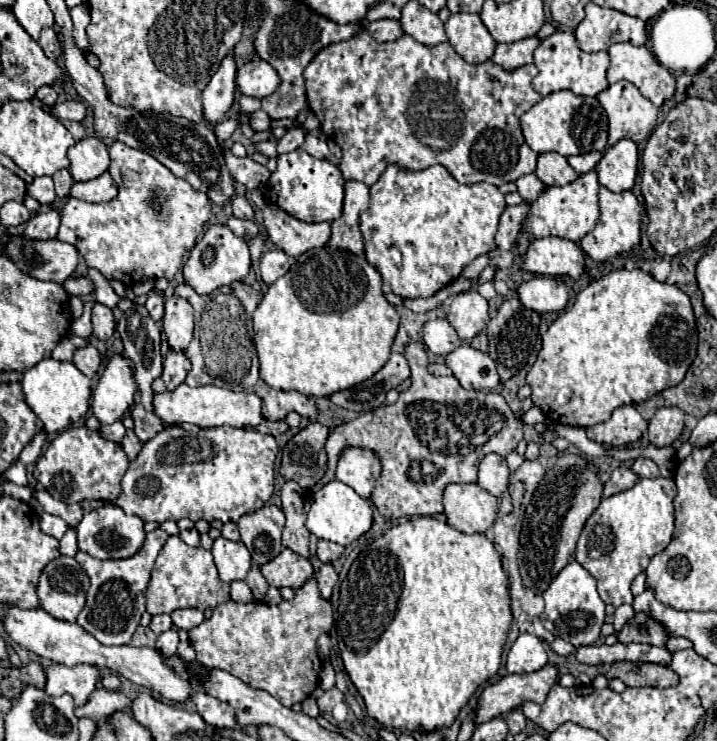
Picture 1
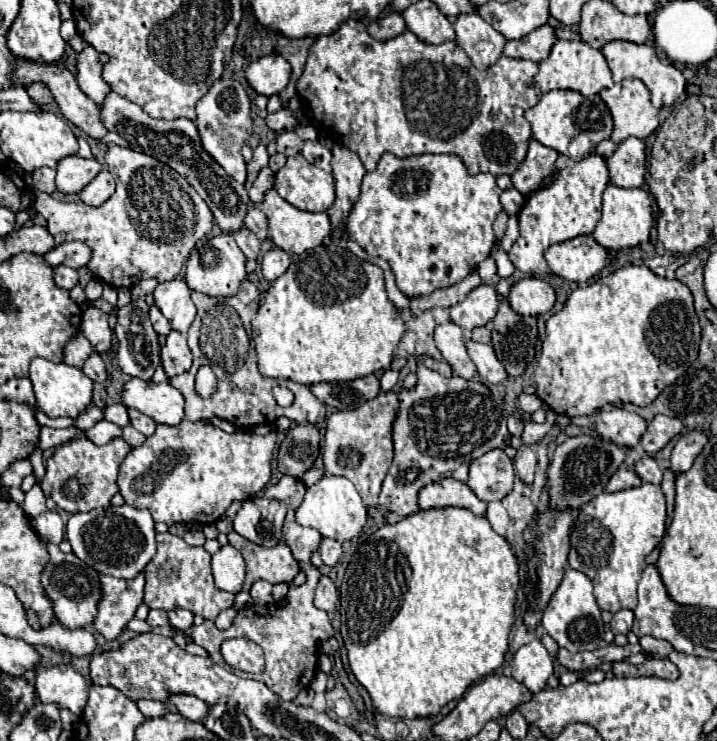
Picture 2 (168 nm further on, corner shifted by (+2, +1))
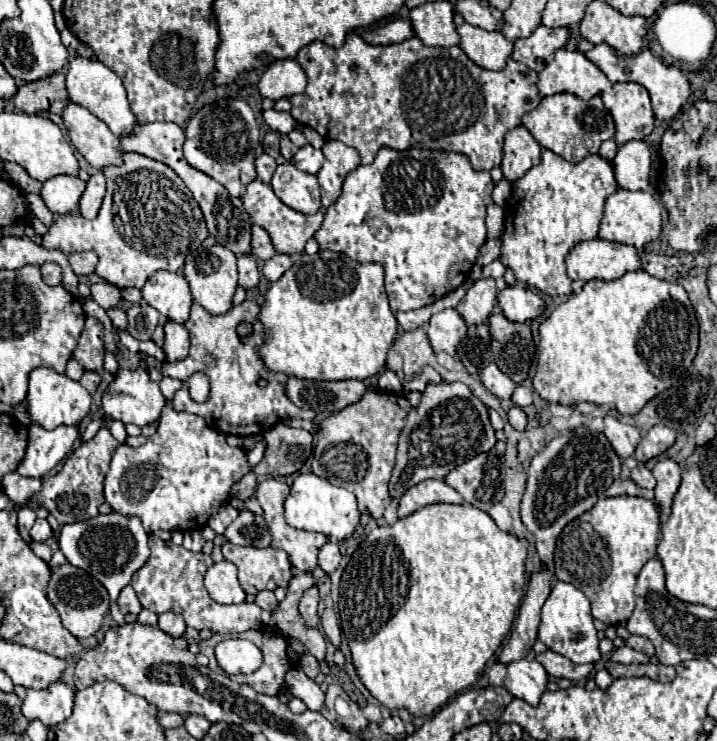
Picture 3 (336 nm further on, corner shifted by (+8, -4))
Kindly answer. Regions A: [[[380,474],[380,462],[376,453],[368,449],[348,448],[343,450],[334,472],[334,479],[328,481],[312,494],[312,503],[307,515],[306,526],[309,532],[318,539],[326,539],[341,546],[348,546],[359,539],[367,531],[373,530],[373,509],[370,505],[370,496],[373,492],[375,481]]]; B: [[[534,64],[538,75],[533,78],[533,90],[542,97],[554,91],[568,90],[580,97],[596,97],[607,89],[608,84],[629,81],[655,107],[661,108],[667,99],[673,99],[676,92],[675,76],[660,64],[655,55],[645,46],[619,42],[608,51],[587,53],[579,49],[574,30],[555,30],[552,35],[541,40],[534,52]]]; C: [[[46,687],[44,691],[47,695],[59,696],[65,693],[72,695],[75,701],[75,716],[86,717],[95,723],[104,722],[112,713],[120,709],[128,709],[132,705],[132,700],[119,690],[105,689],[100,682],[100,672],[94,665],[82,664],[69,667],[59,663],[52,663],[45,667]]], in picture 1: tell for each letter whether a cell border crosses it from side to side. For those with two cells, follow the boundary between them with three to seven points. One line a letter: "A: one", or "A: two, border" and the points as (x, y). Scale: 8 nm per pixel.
A: two, border (334, 479), (348, 484), (360, 496), (369, 498)
B: two, border (608, 51), (609, 64), (605, 74), (608, 83)
C: two, border (99, 685), (82, 704), (76, 706)

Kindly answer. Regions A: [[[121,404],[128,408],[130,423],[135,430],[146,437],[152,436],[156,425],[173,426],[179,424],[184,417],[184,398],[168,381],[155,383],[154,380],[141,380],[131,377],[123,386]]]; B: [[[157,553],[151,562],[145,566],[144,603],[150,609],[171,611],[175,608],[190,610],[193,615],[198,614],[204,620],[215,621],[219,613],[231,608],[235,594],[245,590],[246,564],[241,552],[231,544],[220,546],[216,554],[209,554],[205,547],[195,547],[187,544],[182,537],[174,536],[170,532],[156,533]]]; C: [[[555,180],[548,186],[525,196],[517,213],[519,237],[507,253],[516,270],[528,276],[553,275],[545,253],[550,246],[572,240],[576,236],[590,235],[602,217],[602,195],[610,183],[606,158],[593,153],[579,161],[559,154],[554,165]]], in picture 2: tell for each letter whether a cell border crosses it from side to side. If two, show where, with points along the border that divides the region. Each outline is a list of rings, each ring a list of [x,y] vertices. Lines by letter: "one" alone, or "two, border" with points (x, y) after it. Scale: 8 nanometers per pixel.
A: two, border (128, 409), (132, 408), (141, 411), (156, 424)
B: two, border (212, 554), (211, 573), (213, 582), (221, 590), (230, 591), (234, 594)
C: one

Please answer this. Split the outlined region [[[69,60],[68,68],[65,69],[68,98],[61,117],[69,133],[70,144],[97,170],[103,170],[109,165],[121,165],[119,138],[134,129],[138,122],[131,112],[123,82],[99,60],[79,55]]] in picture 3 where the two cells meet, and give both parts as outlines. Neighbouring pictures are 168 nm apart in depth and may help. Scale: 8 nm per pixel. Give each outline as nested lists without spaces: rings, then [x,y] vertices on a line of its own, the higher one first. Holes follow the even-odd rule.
[[[79,55],[70,58],[66,72],[66,91],[68,99],[89,109],[95,117],[98,117],[109,127],[111,133],[121,138],[123,134],[130,132],[138,122],[127,100],[127,94],[121,79],[105,67],[99,60],[94,61],[90,58],[80,57]]]
[[[67,98],[61,117],[69,133],[70,144],[85,157],[89,165],[103,170],[109,165],[122,164],[122,151],[118,150],[119,138],[89,109]]]

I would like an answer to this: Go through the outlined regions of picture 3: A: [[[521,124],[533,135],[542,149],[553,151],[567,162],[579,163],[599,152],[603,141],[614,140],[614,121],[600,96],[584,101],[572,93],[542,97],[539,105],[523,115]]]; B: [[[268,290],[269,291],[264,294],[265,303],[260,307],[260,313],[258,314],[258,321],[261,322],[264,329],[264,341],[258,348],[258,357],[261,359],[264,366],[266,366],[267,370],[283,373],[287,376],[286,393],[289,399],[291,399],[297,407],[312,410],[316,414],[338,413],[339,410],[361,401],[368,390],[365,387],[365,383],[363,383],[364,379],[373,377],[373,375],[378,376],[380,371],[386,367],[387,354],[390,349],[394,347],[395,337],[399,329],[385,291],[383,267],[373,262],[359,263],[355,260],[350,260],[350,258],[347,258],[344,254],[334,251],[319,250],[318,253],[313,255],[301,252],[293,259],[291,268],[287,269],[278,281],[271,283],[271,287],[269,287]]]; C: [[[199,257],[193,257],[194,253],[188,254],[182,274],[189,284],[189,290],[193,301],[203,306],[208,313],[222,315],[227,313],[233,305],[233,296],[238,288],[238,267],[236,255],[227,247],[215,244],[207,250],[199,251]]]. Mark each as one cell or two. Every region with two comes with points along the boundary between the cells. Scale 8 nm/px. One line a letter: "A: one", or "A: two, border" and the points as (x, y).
A: one
B: two, border (288, 378), (291, 376), (311, 380), (356, 378), (362, 381)
C: one

